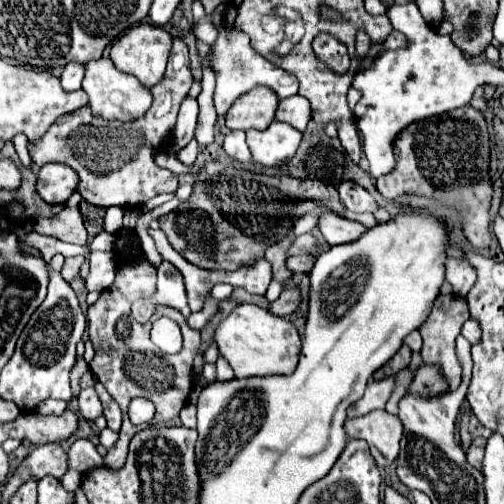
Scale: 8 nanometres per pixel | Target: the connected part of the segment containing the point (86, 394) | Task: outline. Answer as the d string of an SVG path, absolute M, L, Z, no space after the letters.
M93 387L83 389L83 391L79 393L79 413L81 413L87 421L93 421L93 419L97 419L99 415L103 415L101 401L99 401L99 397L97 397L97 393L95 393Z

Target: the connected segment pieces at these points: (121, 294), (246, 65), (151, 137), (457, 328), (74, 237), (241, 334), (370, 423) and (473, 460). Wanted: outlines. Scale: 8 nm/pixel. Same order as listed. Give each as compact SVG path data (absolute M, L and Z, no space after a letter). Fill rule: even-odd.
M121 229L121 231L117 233L117 241L115 241L115 255L119 257L115 283L113 283L109 289L105 289L105 291L101 293L101 297L99 297L93 305L89 305L89 311L87 311L87 317L89 317L89 337L91 337L93 347L95 347L95 357L93 357L93 361L91 361L91 363L93 363L93 375L97 377L97 381L103 383L103 387L109 391L109 395L119 403L119 407L121 407L121 411L123 411L123 427L121 427L121 431L119 431L119 439L117 439L117 443L109 449L109 453L107 453L107 457L105 457L105 465L111 467L111 469L119 469L119 467L125 465L127 447L129 447L129 441L131 441L131 437L133 437L135 433L139 433L139 431L145 429L147 425L163 425L163 423L171 421L171 419L177 417L179 411L185 407L185 401L189 399L189 395L191 395L191 391L193 391L193 387L195 387L193 357L197 355L197 351L199 351L199 347L201 347L201 335L199 335L199 331L197 331L197 329L191 329L191 327L187 325L187 319L185 319L183 315L179 315L177 309L171 309L171 307L163 305L163 307L157 307L157 311L155 311L155 315L159 315L159 317L161 317L161 315L167 315L167 317L175 319L177 325L181 327L181 331L183 331L183 349L181 349L177 355L161 353L161 351L151 343L151 339L149 339L149 329L151 329L153 319L151 319L149 323L137 323L137 321L131 317L131 305L133 305L137 299L151 297L151 293L157 291L157 273L155 273L155 267L147 261L147 257L141 257L139 261L127 261L127 263L125 263L125 261L123 261L123 255L125 255L125 251L127 251L129 245L139 245L139 237L137 237L135 233L131 233L131 231L127 231L127 229ZM133 397L147 397L147 399L151 399L151 401L155 403L157 413L155 413L153 421L149 421L149 423L145 423L145 425L133 425L133 423L129 421L129 417L127 417L127 405L129 405L129 401L131 401Z
M219 5L219 15L213 19L213 23L219 29L219 37L215 41L215 45L211 47L211 51L215 53L215 61L213 61L213 69L215 69L215 77L217 77L217 87L215 87L215 109L219 117L223 117L227 113L227 109L233 105L233 101L247 93L249 89L257 87L257 85L267 85L271 87L279 99L291 97L297 93L297 79L291 77L287 71L271 65L269 61L265 61L259 53L255 53L249 47L249 39L245 33L237 31L237 29L227 29L223 25L223 9L225 5Z
M175 37L171 45L169 65L163 83L151 87L153 103L147 113L135 121L103 121L91 113L91 107L65 113L59 117L41 141L29 145L31 159L43 167L47 163L69 165L79 175L79 193L89 205L95 207L139 207L159 193L177 191L177 175L155 163L159 151L169 149L171 133L175 129L177 111L183 97L191 88L191 69L189 69L189 49L183 39Z
M439 295L435 305L433 305L433 311L427 317L427 321L419 327L419 333L423 337L423 347L421 347L423 361L427 365L439 367L441 373L447 377L449 387L459 387L459 383L461 383L461 365L455 357L455 337L461 333L461 327L467 319L469 319L469 309L467 309L467 303L461 297Z
M79 193L71 195L69 201L65 203L65 207L55 217L51 217L51 219L37 217L33 221L33 229L41 235L57 237L57 239L67 241L67 243L86 245L87 229L85 229L85 223L83 223L79 203L81 203L81 195Z
M237 305L215 331L219 353L229 361L235 377L267 377L291 375L301 349L301 335L289 319L275 317L257 305Z
M371 411L369 415L347 419L345 431L349 437L367 441L371 455L379 467L391 465L399 455L399 443L403 437L403 423L397 415L383 411Z
M475 437L473 439L473 443L471 443L471 447L467 449L467 461L475 467L475 469L479 469L479 471L483 471L481 467L483 467L483 449L485 449L485 439L483 437Z

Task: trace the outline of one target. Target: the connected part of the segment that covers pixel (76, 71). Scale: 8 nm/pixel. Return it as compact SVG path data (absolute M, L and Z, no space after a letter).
M73 61L71 65L67 65L61 73L61 85L67 91L75 91L81 87L81 79L85 73L85 65L79 65L79 61Z

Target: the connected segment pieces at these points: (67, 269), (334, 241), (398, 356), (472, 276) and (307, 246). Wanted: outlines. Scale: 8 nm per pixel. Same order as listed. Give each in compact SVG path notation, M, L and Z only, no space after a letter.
M65 259L63 271L61 271L63 279L65 279L65 281L73 281L73 279L79 275L79 267L81 267L83 261L85 261L85 259Z
M325 211L323 215L319 215L317 221L317 229L321 231L323 239L329 245L339 245L339 243L349 243L355 241L357 237L361 237L361 233L365 231L365 227L357 221L349 221L345 217L335 215L333 211Z
M401 345L401 349L391 357L391 361L387 361L387 365L383 365L373 377L375 379L387 379L393 377L397 371L405 369L411 363L411 349L407 345Z
M449 257L447 259L447 281L453 285L455 293L463 297L475 285L477 271L475 271L475 267L471 263Z
M303 234L294 239L288 256L297 256L303 254L310 254L316 249L316 238L312 234Z

